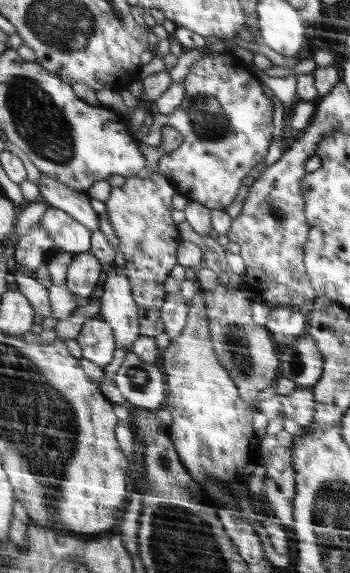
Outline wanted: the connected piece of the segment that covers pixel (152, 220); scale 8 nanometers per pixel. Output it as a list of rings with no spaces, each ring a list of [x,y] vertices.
[[[153,173],[147,179],[133,175],[126,177],[123,186],[113,187],[104,202],[125,257],[126,274],[138,308],[140,336],[156,337],[164,329],[162,306],[167,297],[163,282],[178,263],[179,250],[184,244],[178,225],[171,218],[175,193],[176,188],[161,173]]]

